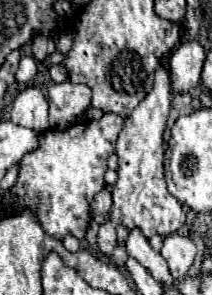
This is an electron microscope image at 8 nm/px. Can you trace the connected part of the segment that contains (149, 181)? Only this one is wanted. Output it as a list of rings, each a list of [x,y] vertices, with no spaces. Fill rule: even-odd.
[[[164,66],[156,70],[154,88],[150,94],[132,110],[132,114],[124,120],[124,128],[116,142],[116,154],[118,154],[118,182],[112,186],[112,198],[114,206],[110,212],[110,220],[100,226],[98,232],[98,248],[110,256],[110,262],[116,266],[122,266],[126,260],[126,250],[118,246],[116,242],[116,226],[126,224],[128,228],[142,228],[142,234],[146,238],[160,234],[170,236],[174,234],[186,220],[186,214],[182,210],[182,204],[168,192],[166,180],[164,180],[164,128],[166,118],[170,114],[172,106],[172,90],[170,90],[170,76]]]

